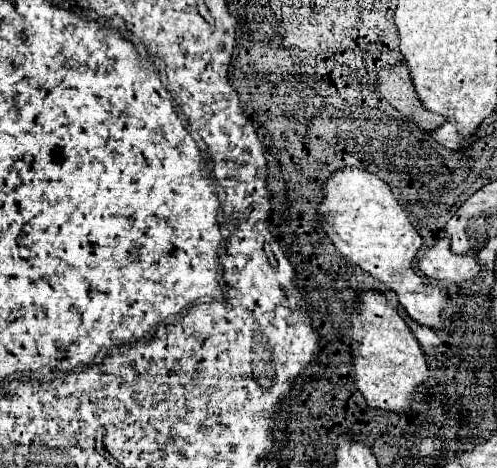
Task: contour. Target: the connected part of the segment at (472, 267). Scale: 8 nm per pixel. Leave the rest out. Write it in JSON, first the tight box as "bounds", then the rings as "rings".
{"bounds":[423,239,481,283],"rings":[[[449,239],[437,241],[423,255],[423,275],[437,281],[461,283],[473,279],[481,269],[475,255],[455,255],[449,249]]]}

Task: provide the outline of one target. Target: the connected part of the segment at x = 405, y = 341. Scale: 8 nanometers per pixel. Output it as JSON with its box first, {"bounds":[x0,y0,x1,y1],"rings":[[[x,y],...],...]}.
{"bounds":[351,289,427,413],"rings":[[[361,289],[359,293],[363,295],[359,297],[359,311],[351,317],[355,371],[353,383],[369,407],[379,407],[395,413],[407,411],[415,387],[427,377],[427,361],[423,349],[383,293],[375,289]]]}

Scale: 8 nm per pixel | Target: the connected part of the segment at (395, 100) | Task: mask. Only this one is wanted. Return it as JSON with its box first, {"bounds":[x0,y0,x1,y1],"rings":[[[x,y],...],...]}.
{"bounds":[381,63,445,131],"rings":[[[401,63],[397,67],[381,67],[381,99],[385,103],[393,103],[409,123],[421,127],[421,131],[433,131],[445,123],[445,119],[437,113],[431,113],[419,103],[419,97],[413,89],[407,67]]]}

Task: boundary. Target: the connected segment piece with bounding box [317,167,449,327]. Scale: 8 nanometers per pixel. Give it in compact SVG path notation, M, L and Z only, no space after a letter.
M343 167L329 175L321 191L323 201L319 203L317 215L335 249L391 289L411 319L425 327L439 327L441 311L445 309L449 293L421 283L417 269L411 267L423 239L415 227L411 227L403 207L395 201L387 183L365 169Z

